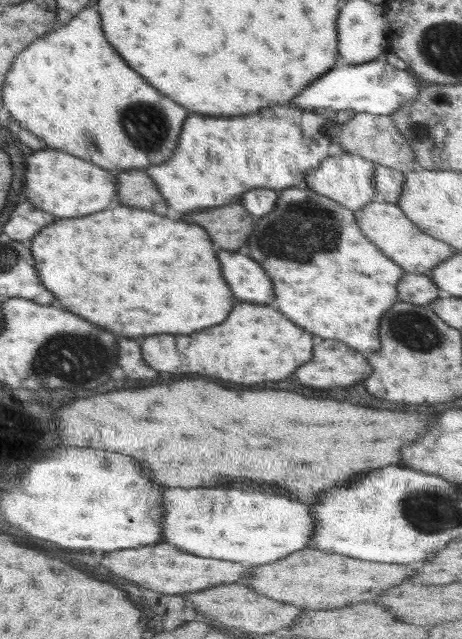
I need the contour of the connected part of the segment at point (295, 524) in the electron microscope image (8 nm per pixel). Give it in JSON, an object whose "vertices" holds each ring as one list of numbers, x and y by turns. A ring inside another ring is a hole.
{"vertices":[[165,486,160,491,164,521,160,542,200,557,233,561,250,567,272,563,308,547,316,528,311,506,288,497,262,493,252,487,184,489]]}

